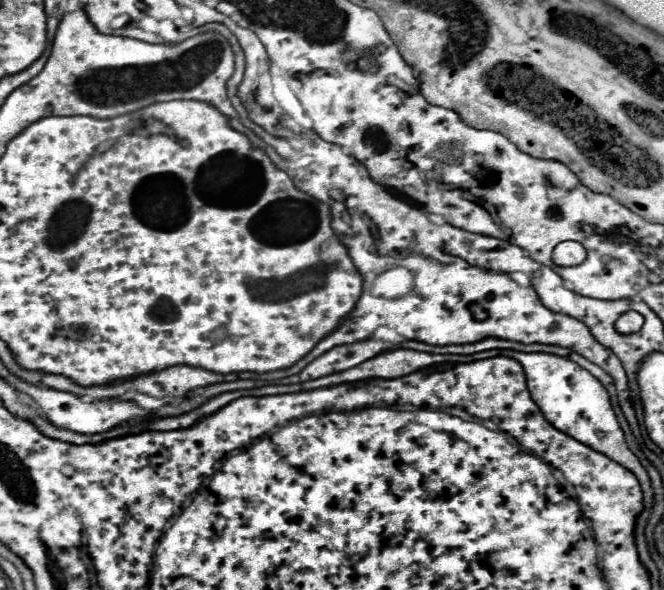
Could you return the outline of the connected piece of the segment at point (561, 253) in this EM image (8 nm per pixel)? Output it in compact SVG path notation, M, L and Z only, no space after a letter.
M565 240L555 246L553 262L557 266L577 266L585 260L585 256L587 256L587 252L585 252L583 244L573 242L573 240Z

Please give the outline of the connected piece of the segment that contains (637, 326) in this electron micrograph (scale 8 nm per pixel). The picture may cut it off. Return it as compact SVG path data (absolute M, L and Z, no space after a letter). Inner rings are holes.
M625 312L617 322L615 322L615 328L617 328L617 332L621 332L621 334L633 334L633 332L637 332L637 330L641 330L641 326L643 326L643 316L639 314L639 312Z

